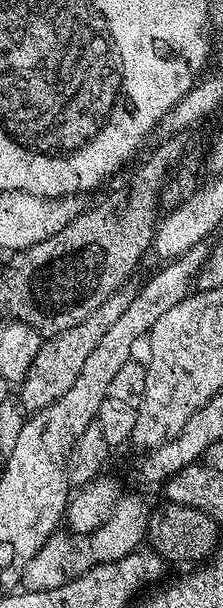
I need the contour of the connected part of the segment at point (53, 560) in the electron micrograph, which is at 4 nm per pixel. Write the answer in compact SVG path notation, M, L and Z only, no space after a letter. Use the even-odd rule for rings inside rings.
M127 496L124 500L122 497L112 508L111 517L94 534L55 531L23 569L22 587L32 592L48 592L67 583L68 580L76 580L96 564L112 564L114 560L125 558L142 545L139 544L142 540L144 543L148 539L147 523L151 520L152 511L152 505L147 505L143 496Z

